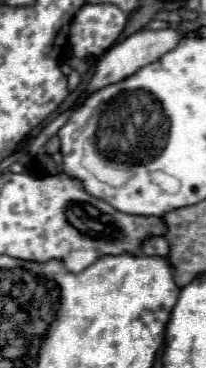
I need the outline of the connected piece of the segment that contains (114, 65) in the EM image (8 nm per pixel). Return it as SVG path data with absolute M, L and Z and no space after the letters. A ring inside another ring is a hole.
M159 29L159 31L137 31L133 33L131 37L127 37L125 41L121 43L115 43L113 47L109 47L109 51L105 51L99 61L97 61L97 67L95 67L95 73L91 77L91 81L87 83L87 89L83 93L83 97L107 87L107 85L113 85L113 83L119 83L121 79L127 79L129 75L133 75L135 71L139 71L141 67L157 61L161 55L165 55L165 51L171 51L179 41L181 41L181 33L173 31L173 29Z

